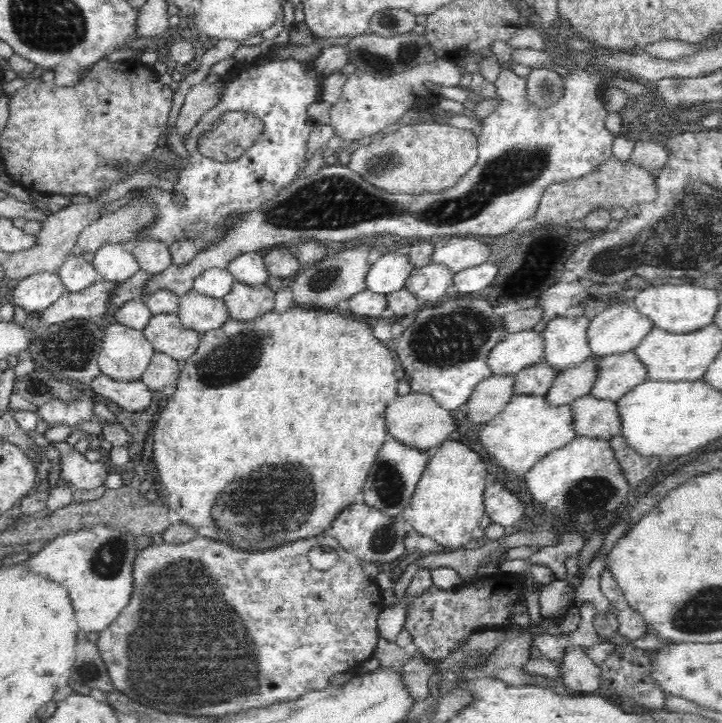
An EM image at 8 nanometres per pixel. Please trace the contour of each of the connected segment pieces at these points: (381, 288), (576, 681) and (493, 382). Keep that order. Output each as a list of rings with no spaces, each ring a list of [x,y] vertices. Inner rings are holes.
[[[405,249],[377,256],[372,264],[366,280],[366,289],[374,293],[384,294],[404,289],[406,279],[416,267],[408,261]]]
[[[580,645],[565,648],[560,680],[569,694],[590,694],[600,687],[602,667],[597,666]]]
[[[492,375],[476,385],[471,398],[467,400],[466,418],[472,424],[483,424],[492,420],[509,404],[514,396],[515,376]]]

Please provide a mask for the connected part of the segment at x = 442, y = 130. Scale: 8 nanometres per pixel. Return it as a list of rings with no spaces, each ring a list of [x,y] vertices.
[[[423,121],[396,126],[384,138],[357,148],[351,154],[348,167],[382,191],[424,195],[455,187],[475,166],[478,157],[477,137],[471,130]]]

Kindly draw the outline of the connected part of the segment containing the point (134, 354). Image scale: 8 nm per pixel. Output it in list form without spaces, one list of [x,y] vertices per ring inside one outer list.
[[[115,323],[103,334],[97,361],[101,374],[117,381],[135,381],[144,374],[155,353],[143,330]]]

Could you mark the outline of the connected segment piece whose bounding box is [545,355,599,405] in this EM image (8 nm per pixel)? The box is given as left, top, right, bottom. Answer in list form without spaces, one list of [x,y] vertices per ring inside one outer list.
[[[593,355],[588,357],[588,360],[584,360],[584,362],[576,364],[576,366],[572,368],[561,371],[545,394],[548,405],[571,405],[574,399],[579,399],[580,397],[588,395],[595,380],[598,379],[598,360],[599,357]]]

